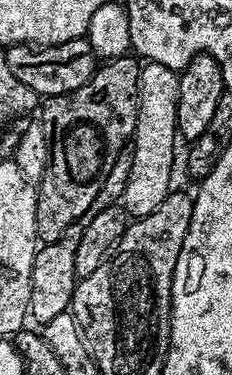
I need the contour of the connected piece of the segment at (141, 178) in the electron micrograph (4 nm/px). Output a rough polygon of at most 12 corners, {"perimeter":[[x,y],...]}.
{"perimeter":[[140,69],[122,207],[154,214],[176,160],[177,69]]}

